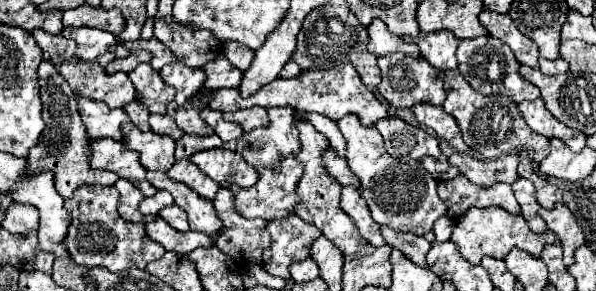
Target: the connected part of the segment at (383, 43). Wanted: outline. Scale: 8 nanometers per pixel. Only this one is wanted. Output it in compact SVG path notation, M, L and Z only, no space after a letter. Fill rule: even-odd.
M378 18L372 20L372 24L368 26L368 34L370 34L370 42L368 42L368 50L372 54L388 54L388 52L404 52L404 54L412 54L418 56L418 46L416 44L406 44L400 36L390 34L386 24Z

